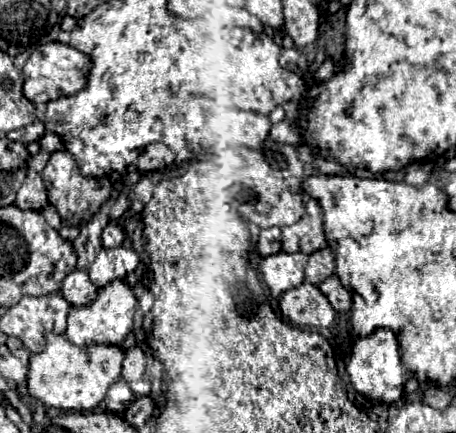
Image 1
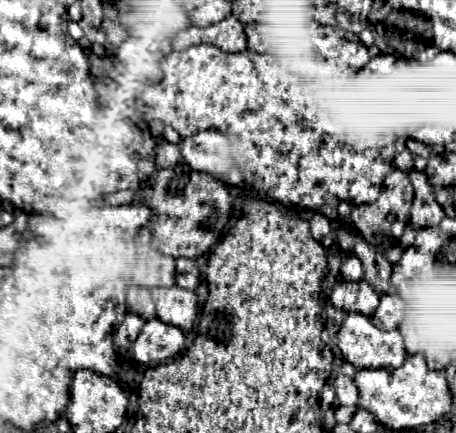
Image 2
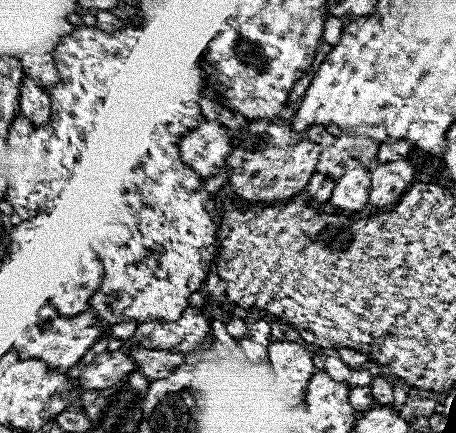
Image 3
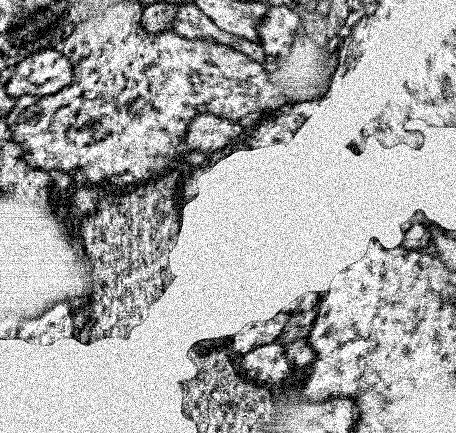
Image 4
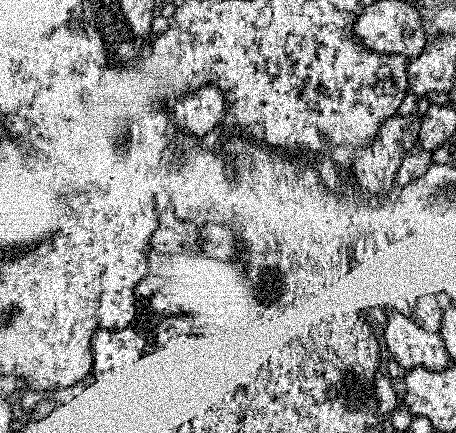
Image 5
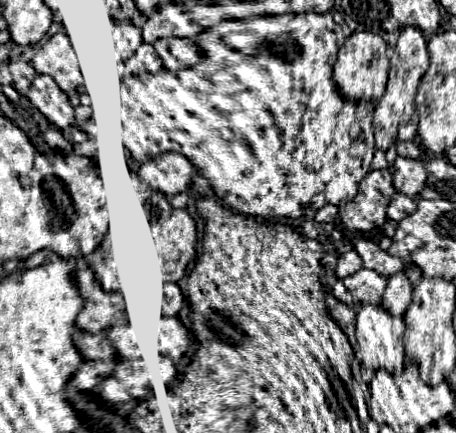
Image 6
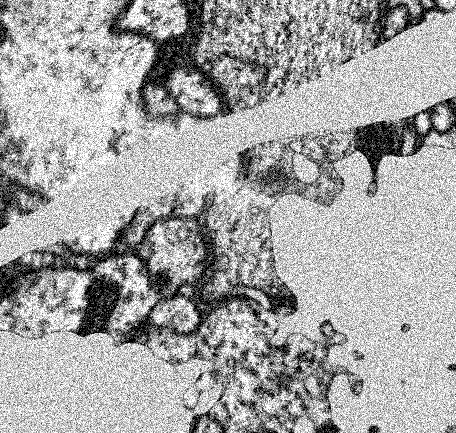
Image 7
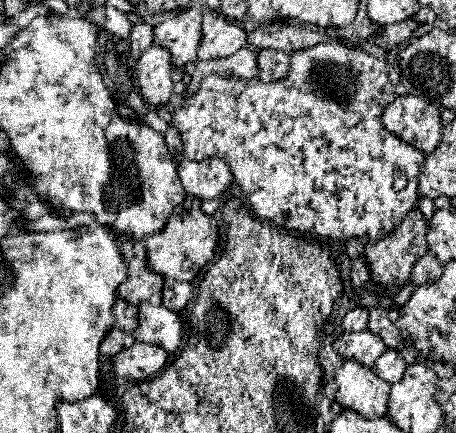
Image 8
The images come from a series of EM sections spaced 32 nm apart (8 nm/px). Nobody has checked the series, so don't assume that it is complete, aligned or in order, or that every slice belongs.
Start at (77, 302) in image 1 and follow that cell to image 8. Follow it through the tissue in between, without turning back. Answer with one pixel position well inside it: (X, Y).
(391, 367)

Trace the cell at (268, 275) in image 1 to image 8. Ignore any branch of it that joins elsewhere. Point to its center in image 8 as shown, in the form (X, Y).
(157, 325)

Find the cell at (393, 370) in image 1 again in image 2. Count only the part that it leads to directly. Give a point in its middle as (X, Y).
(98, 406)

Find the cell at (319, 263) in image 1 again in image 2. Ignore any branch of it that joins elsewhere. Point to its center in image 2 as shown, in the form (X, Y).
(140, 299)

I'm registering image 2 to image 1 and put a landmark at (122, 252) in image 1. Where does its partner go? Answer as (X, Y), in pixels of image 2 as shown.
(344, 287)

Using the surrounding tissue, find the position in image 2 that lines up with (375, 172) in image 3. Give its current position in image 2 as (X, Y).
(153, 322)

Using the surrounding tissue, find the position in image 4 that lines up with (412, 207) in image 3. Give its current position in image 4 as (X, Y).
(246, 397)

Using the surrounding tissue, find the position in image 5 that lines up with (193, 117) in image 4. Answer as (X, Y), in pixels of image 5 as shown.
(219, 87)

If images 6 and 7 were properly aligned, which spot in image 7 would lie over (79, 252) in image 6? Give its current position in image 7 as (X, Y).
(125, 262)

